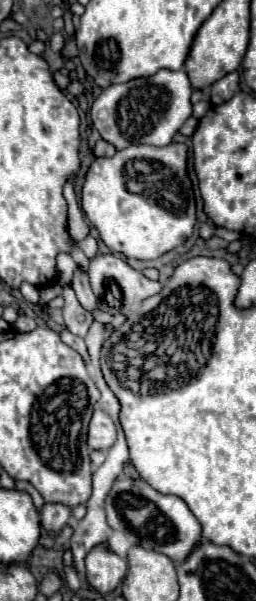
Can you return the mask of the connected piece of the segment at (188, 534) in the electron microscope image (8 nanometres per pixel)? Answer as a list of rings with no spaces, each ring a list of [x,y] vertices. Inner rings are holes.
[[[117,478],[105,498],[105,512],[107,524],[113,530],[123,532],[131,544],[161,552],[177,562],[181,562],[187,556],[187,550],[191,550],[191,546],[195,546],[195,542],[199,542],[201,538],[201,524],[197,522],[189,506],[179,496],[157,492],[141,478]]]

